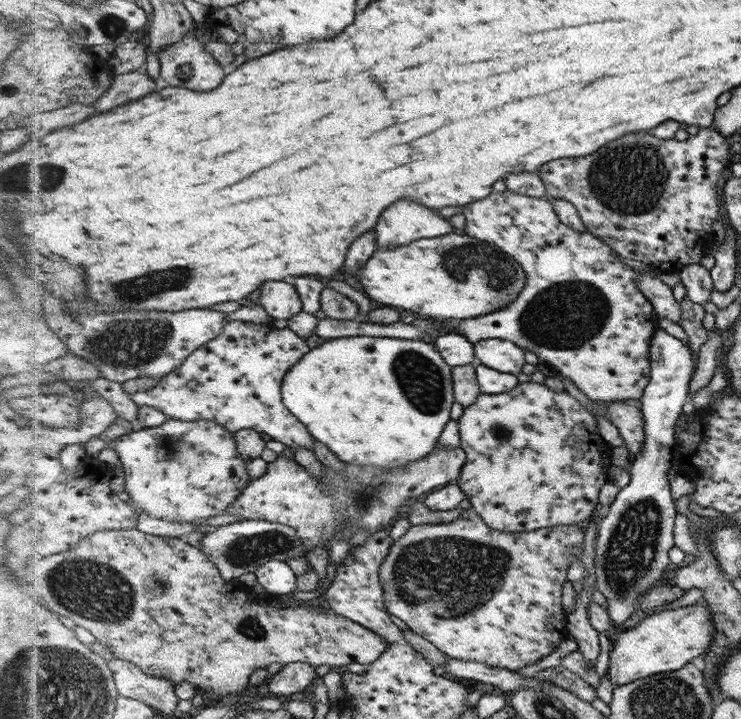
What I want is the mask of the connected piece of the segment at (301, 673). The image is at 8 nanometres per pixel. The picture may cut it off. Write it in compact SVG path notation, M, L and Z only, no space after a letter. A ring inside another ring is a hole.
M290 663L283 665L278 674L270 676L269 689L278 696L290 695L304 690L317 678L316 669L310 663Z

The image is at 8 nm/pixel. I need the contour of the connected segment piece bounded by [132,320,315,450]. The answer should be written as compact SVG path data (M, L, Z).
M240 320L229 323L225 332L209 344L202 346L180 369L165 376L158 386L146 392L137 392L132 397L140 406L154 406L172 419L188 422L213 420L227 426L235 433L244 429L254 429L282 442L287 447L312 450L315 439L308 427L294 415L284 403L282 396L283 380L287 372L305 354L311 351L305 339L288 327L266 326Z

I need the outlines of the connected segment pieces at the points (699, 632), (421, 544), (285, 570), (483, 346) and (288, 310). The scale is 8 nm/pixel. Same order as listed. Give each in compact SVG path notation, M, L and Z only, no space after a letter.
M690 605L648 614L636 627L622 630L618 635L610 651L607 677L617 687L653 674L680 670L713 646L715 631L708 605Z
M472 508L462 510L462 517L454 522L442 525L418 524L412 525L408 532L396 540L393 548L381 564L381 586L384 588L385 606L392 616L400 618L411 631L428 640L444 655L463 661L474 661L518 671L524 666L536 663L542 657L546 657L556 651L560 645L562 634L566 634L566 612L562 608L562 584L566 582L566 570L570 566L570 556L566 554L568 546L572 544L572 562L583 557L582 543L585 532L580 526L558 526L558 528L546 528L546 530L530 530L530 532L506 532L506 530L494 530L478 510Z
M271 560L262 565L257 580L266 589L266 595L291 595L297 590L297 576L286 561Z
M487 338L473 343L477 363L494 370L515 374L520 382L530 381L530 376L522 373L525 350L508 339Z
M282 280L265 282L260 304L274 320L288 320L303 310L301 295L296 287Z

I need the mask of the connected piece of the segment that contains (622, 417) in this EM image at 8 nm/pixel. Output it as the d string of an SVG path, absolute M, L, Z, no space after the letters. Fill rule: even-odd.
M623 400L611 401L608 420L618 427L626 448L637 457L644 449L645 419L640 406L634 406Z

